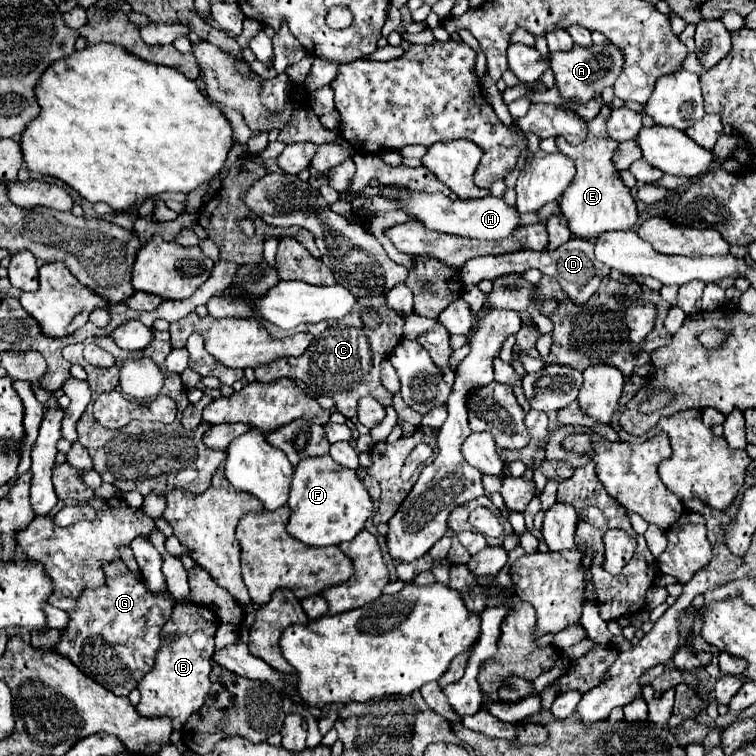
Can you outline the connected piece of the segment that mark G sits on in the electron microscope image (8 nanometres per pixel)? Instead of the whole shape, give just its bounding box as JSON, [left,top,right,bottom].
[55,560,175,696]

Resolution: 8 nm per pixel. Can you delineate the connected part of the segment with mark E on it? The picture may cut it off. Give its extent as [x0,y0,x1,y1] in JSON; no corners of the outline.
[555,106,637,238]

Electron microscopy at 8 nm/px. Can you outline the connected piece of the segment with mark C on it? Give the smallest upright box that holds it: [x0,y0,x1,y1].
[255,298,403,418]

